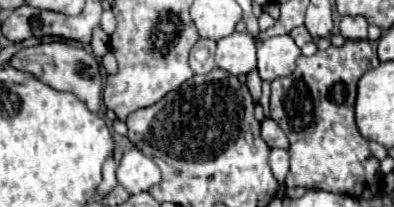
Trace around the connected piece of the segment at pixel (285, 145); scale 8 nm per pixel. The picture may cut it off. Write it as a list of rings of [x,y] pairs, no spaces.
[[[271,118],[263,120],[263,124],[261,124],[261,136],[269,144],[269,148],[289,150],[289,140],[287,140],[285,132],[279,128],[279,124],[275,124],[275,120],[271,120]]]

